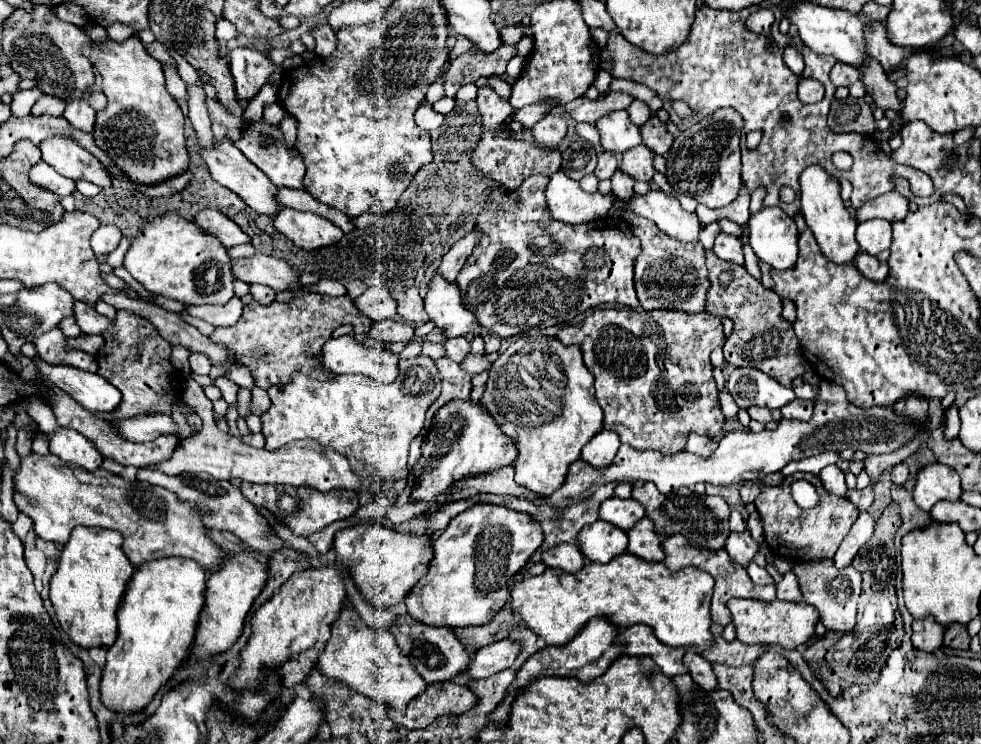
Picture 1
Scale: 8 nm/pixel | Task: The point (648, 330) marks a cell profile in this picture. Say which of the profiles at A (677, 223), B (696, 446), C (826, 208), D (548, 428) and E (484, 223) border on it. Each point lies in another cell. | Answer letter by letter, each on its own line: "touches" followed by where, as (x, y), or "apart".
A: apart
B: touches (697, 434)
C: apart
D: touches (589, 372)
E: touches (631, 307)

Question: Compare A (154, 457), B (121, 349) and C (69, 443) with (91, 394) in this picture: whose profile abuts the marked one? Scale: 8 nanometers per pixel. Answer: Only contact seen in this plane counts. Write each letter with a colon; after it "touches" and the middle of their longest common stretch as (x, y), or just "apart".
A: touches (74, 400)
B: touches (113, 386)
C: apart

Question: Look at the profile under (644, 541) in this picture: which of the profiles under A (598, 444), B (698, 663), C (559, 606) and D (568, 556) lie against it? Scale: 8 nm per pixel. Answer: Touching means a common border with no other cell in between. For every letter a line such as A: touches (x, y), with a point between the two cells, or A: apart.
A: apart
B: apart
C: touches (643, 558)
D: apart

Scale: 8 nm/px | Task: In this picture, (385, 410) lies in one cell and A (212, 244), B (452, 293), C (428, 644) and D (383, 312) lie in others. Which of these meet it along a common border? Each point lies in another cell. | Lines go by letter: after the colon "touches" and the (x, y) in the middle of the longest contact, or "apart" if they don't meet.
A: apart
B: apart
C: apart
D: apart

